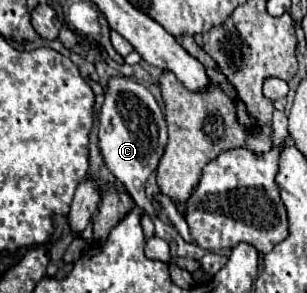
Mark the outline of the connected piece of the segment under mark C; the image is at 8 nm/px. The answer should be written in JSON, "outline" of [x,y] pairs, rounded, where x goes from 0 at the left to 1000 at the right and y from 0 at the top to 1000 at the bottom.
{"outline":[[[391,256],[358,263],[339,324],[339,358],[326,372],[319,481],[339,529],[339,556],[352,563],[365,597],[404,625],[436,693],[463,706],[476,734],[515,741],[508,706],[469,659],[469,625],[489,604],[489,590],[515,570],[515,549],[534,522],[534,495],[547,481],[541,413],[502,324],[436,270]]]}

